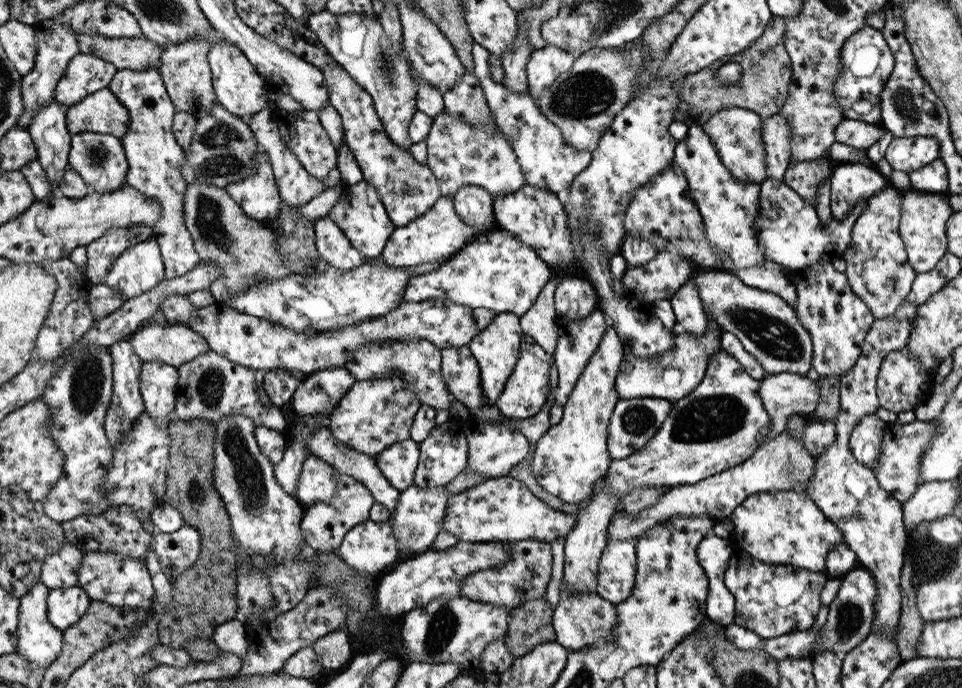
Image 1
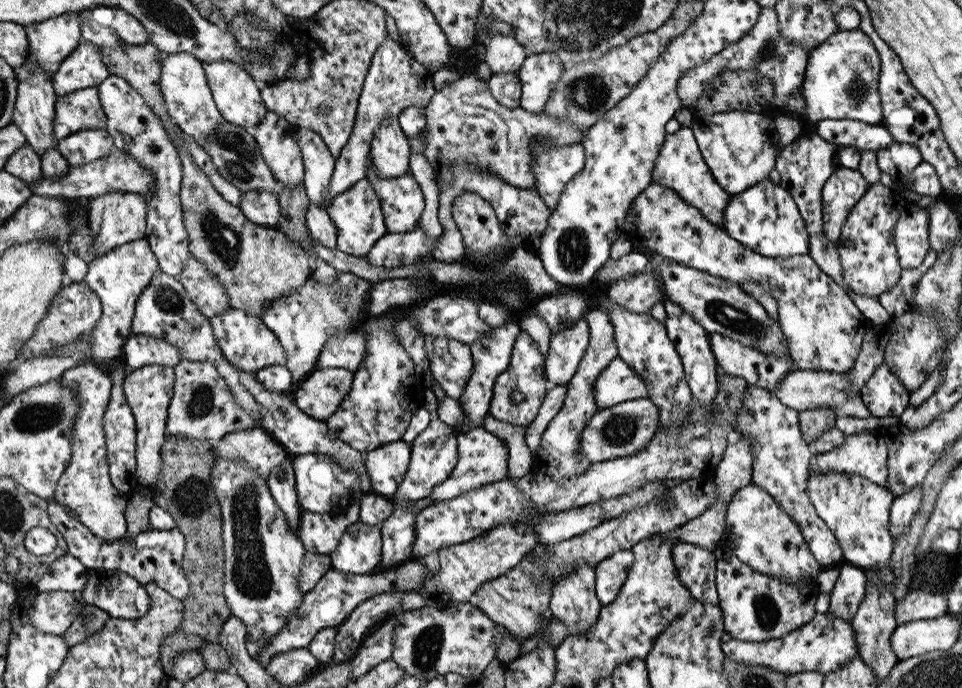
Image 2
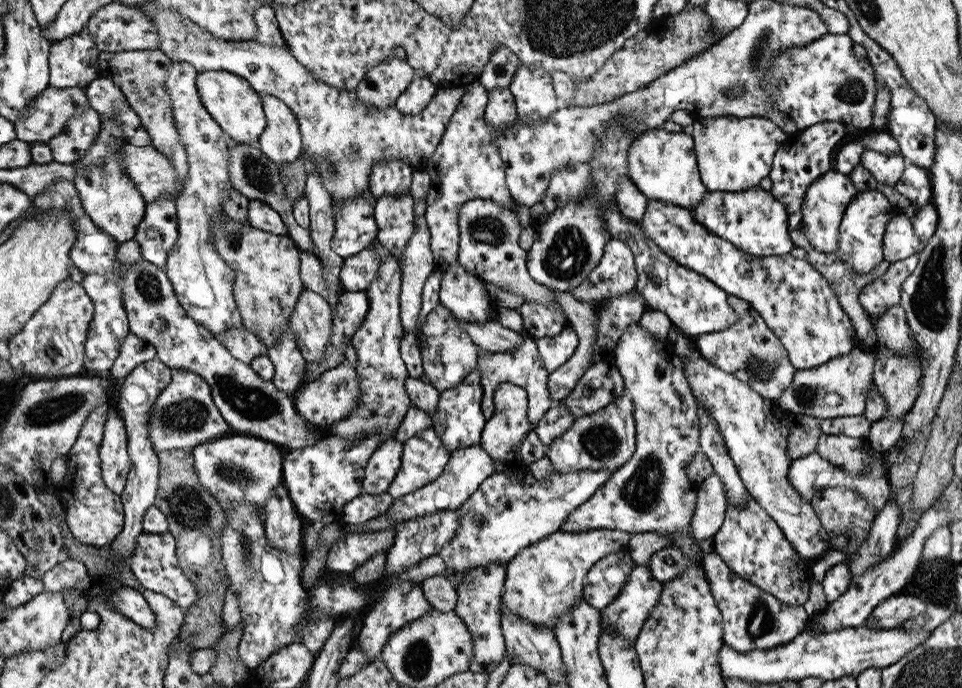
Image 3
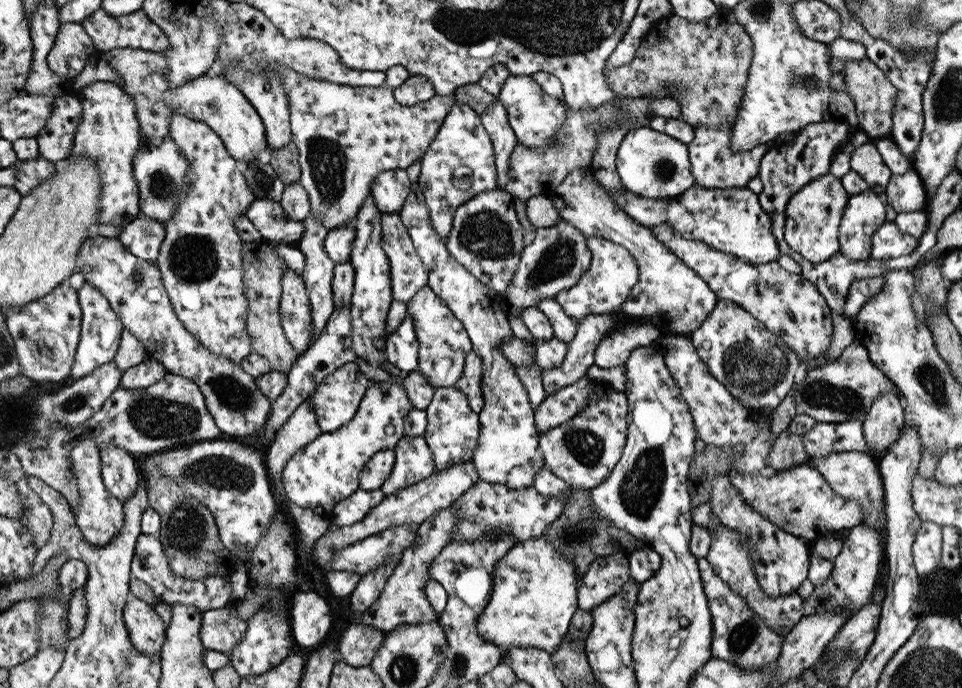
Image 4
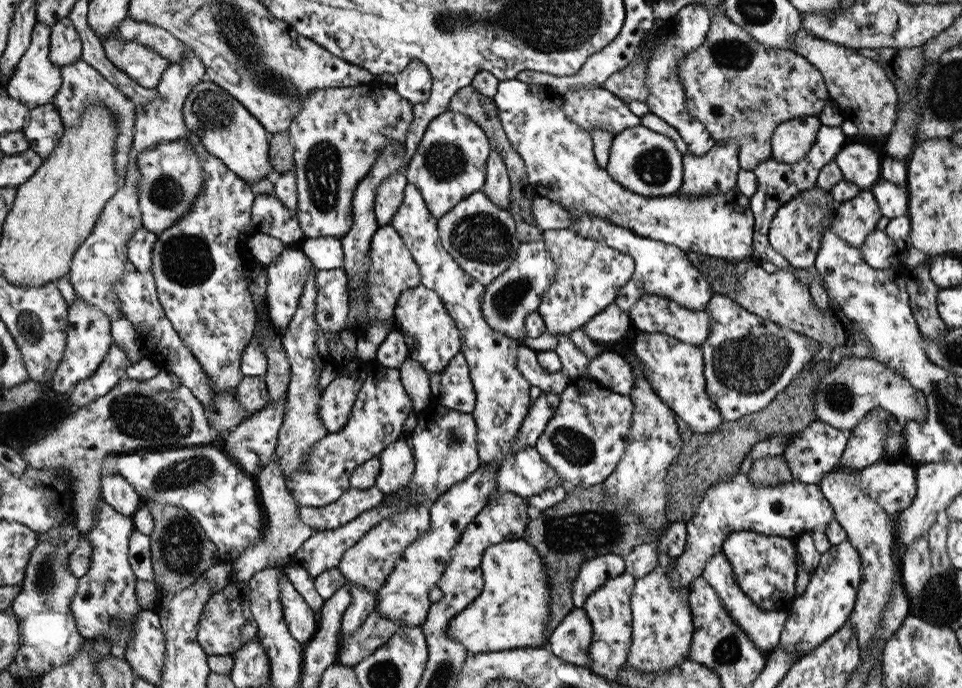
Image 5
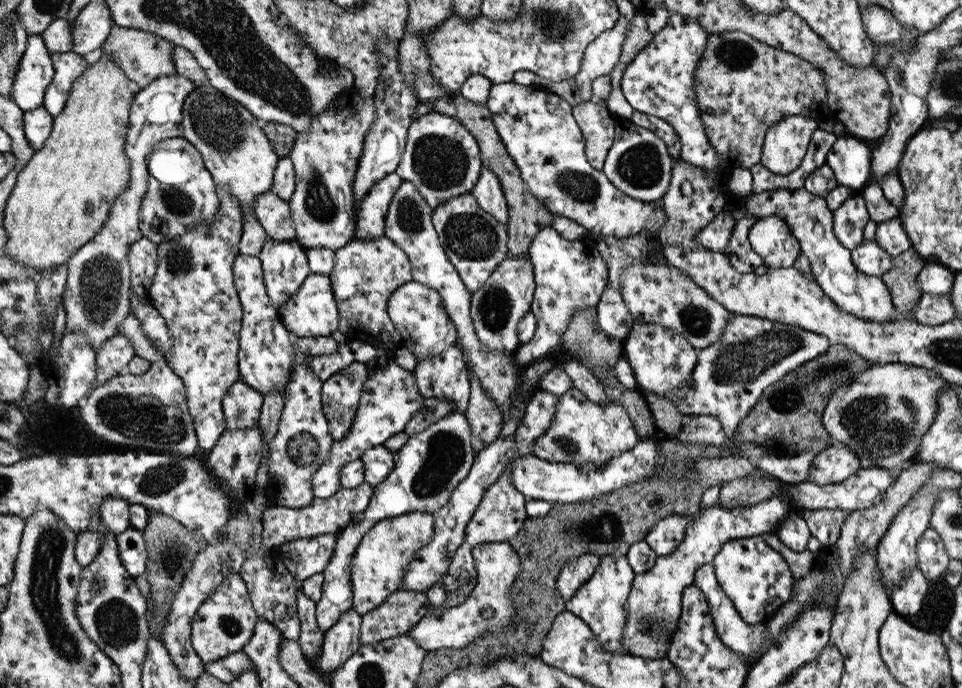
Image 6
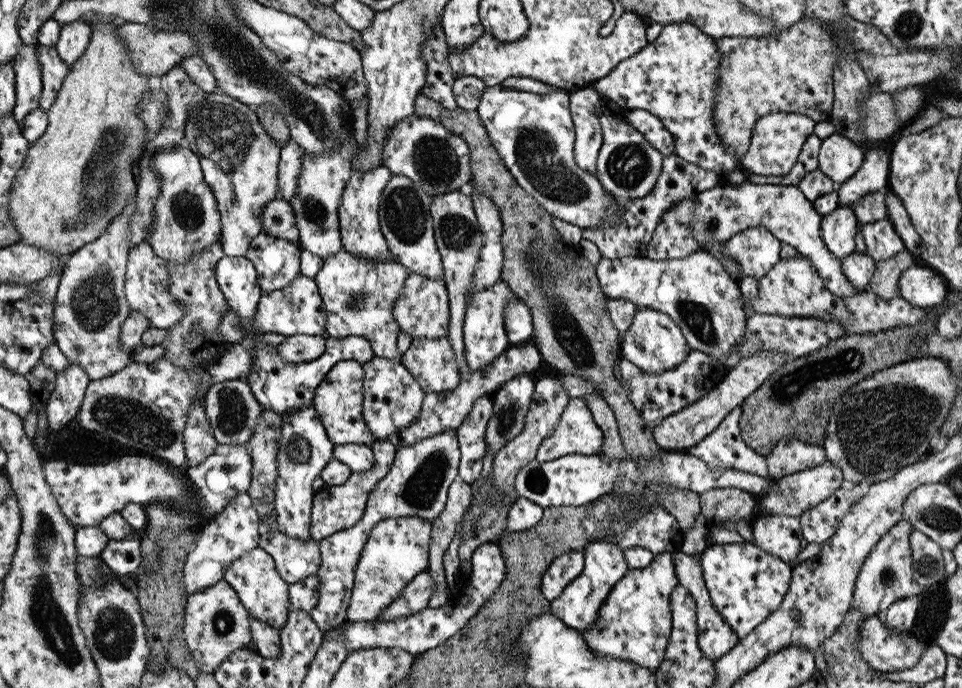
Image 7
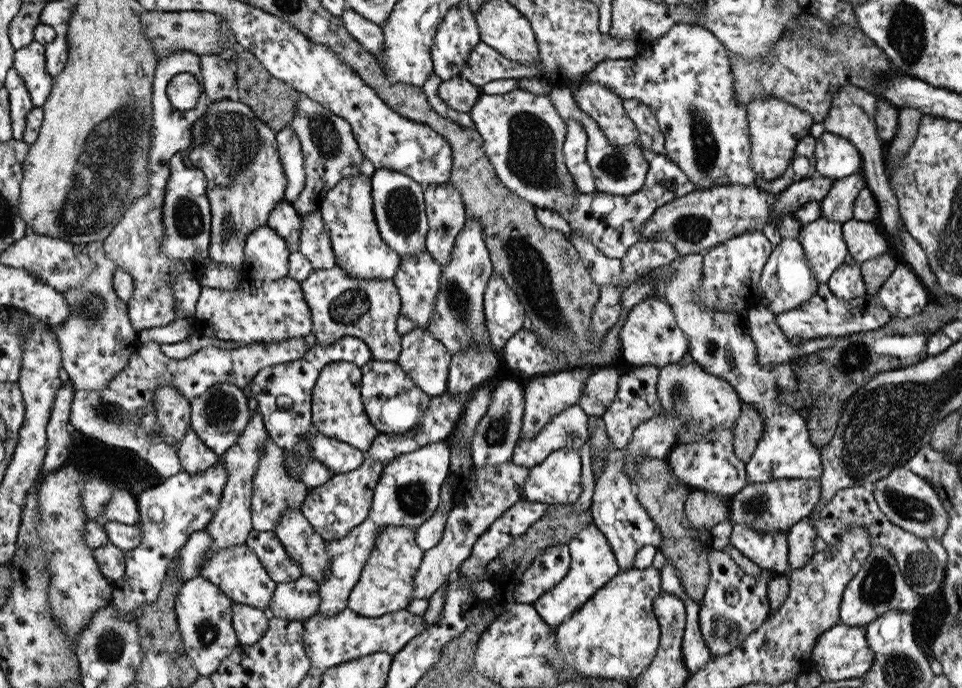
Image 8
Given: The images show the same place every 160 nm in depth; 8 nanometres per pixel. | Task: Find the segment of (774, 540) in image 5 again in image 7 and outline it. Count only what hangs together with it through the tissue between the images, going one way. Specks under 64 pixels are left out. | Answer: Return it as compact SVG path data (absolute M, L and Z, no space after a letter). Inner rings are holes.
M752 542L744 545L709 545L700 558L704 583L712 604L739 640L750 634L780 606L792 578L793 566L760 551Z

